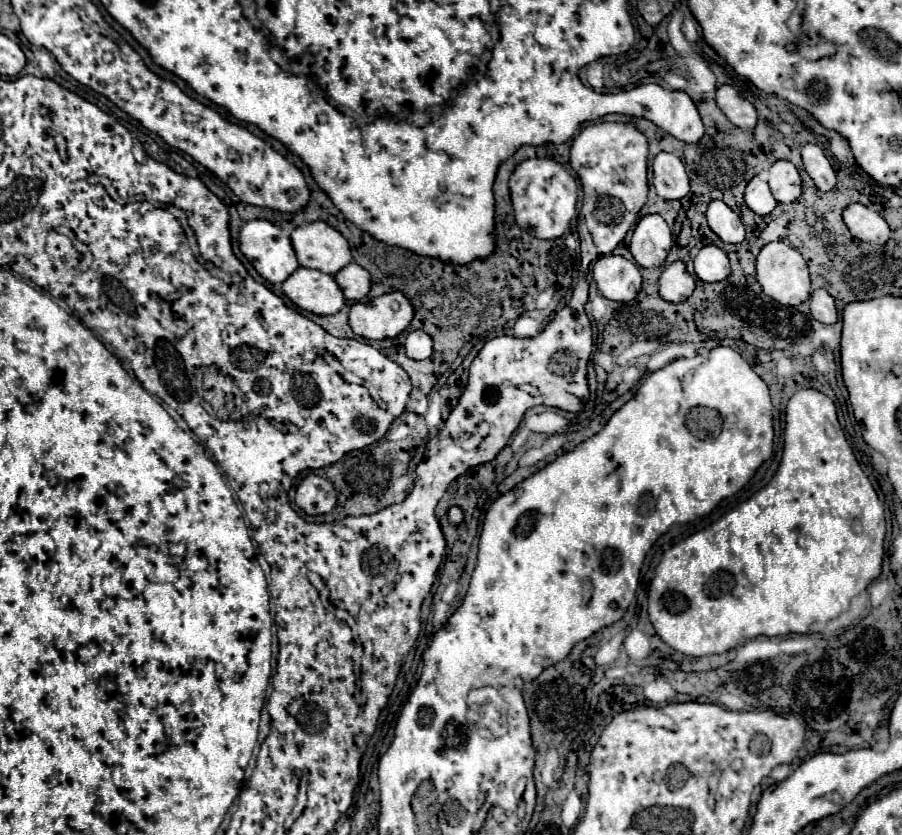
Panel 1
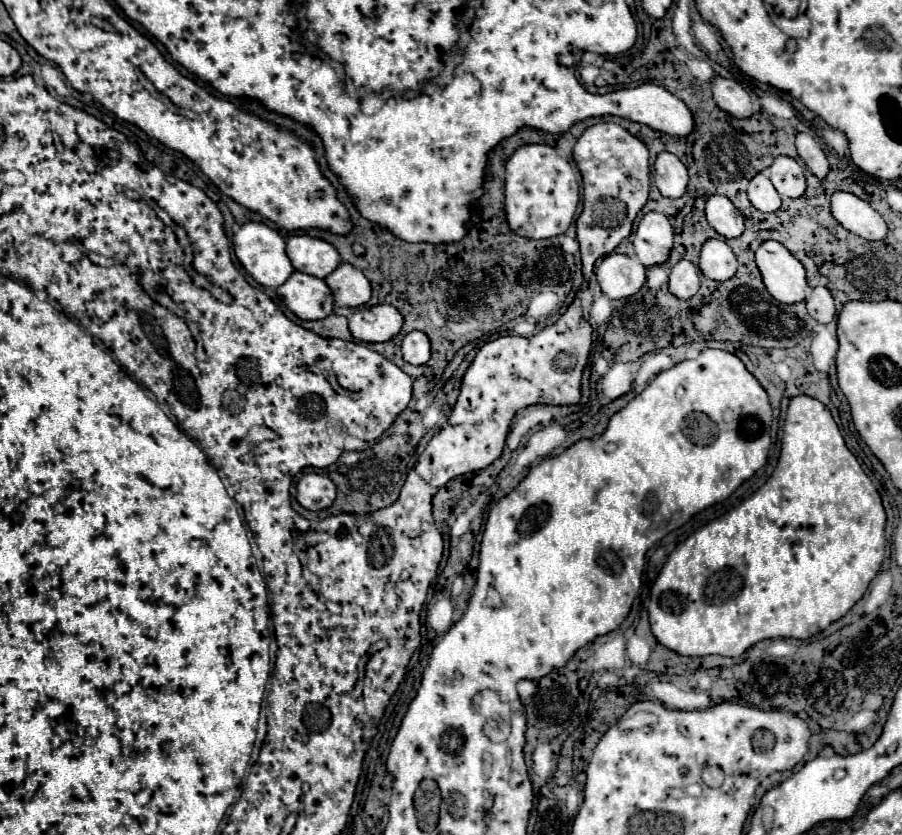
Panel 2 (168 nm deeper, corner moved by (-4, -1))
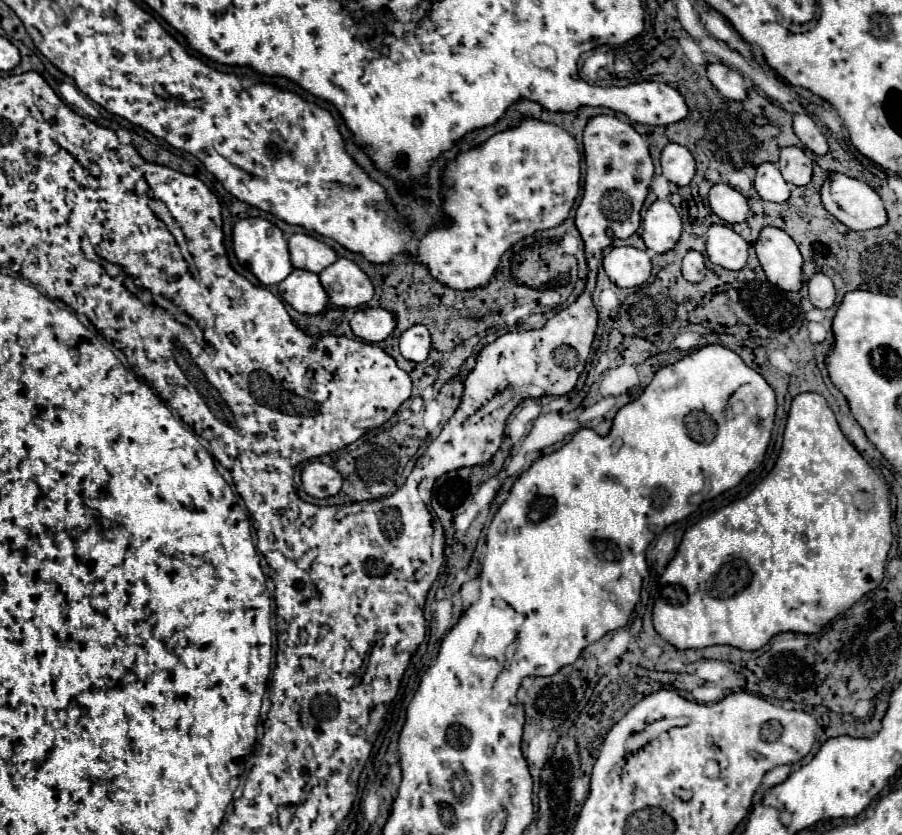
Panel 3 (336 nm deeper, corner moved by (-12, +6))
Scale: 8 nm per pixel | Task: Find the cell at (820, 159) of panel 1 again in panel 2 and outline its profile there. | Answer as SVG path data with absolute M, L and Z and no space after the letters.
M798 133L796 135L796 149L798 149L798 155L804 159L806 167L818 177L818 179L824 179L830 171L830 165L828 165L828 159L820 147L820 143L808 135L808 133Z

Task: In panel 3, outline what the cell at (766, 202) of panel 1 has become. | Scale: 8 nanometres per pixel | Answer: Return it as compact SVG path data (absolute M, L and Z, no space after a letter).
M764 162L760 164L760 168L756 168L754 188L762 200L770 202L786 202L792 190L792 186L782 178L780 170L772 162Z

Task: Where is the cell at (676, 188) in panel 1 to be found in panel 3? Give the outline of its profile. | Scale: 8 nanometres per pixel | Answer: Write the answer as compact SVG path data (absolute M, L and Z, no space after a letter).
M674 142L666 144L662 150L660 162L662 162L664 176L676 186L686 186L694 178L694 172L696 172L694 158L688 152L688 148L680 144L674 144Z

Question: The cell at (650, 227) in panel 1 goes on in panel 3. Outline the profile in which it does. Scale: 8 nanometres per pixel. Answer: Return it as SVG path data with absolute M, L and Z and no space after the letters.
M656 200L642 222L642 240L646 248L664 254L676 246L680 232L682 222L676 208L668 200Z

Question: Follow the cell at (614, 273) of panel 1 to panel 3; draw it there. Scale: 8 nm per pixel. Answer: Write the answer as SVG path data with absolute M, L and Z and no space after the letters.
M620 246L612 248L604 256L604 270L616 286L628 288L644 284L652 272L652 264L648 252L632 246Z

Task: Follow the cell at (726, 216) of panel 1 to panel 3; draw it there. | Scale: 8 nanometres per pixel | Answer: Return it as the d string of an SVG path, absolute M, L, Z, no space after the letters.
M714 184L710 188L708 194L710 206L714 210L714 214L718 214L724 222L728 224L736 224L736 222L744 222L748 216L748 200L732 186L728 184Z

